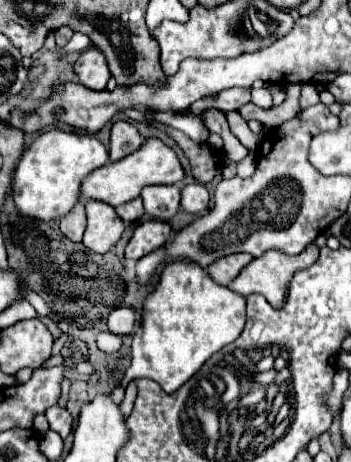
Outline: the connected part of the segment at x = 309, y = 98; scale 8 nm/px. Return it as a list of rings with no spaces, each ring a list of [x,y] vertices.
[[[302,84],[302,96],[300,96],[300,108],[304,110],[304,108],[310,108],[310,106],[314,106],[314,104],[318,104],[320,102],[320,92],[316,90],[316,86],[314,84]]]

